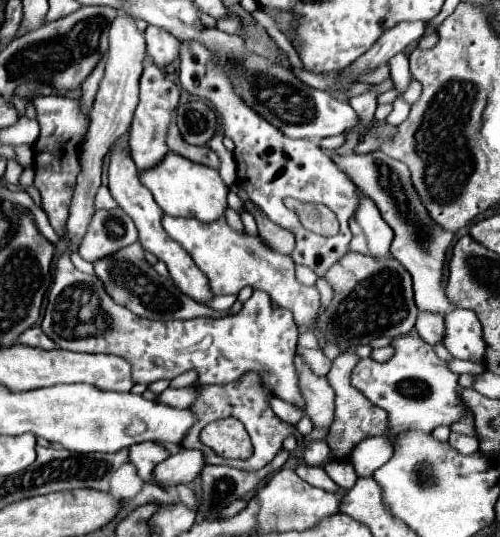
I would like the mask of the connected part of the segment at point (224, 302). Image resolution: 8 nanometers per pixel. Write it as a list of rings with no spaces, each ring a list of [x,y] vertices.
[[[237,295],[215,296],[206,305],[217,311],[228,310],[237,301]]]

